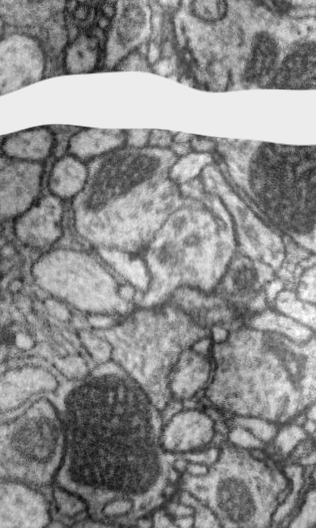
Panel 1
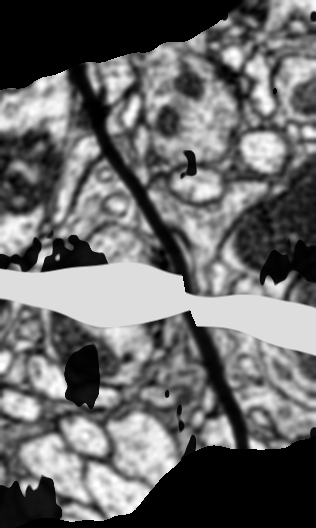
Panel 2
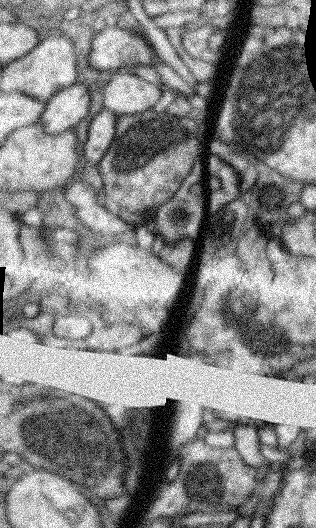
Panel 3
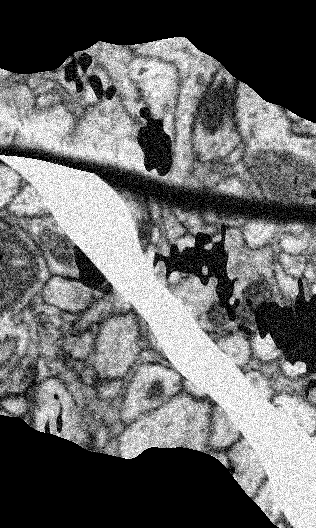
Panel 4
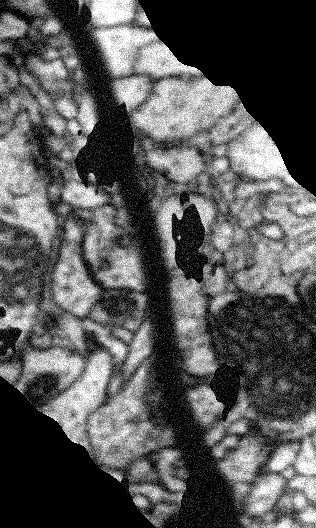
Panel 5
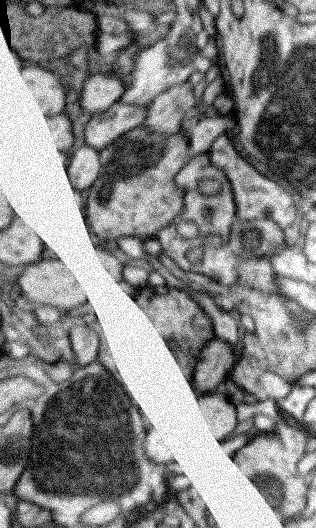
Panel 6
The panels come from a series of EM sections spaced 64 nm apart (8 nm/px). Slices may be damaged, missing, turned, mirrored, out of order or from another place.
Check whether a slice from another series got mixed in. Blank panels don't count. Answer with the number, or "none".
none

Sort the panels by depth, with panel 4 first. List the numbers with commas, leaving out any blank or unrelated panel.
4, 6, 1, 5, 2, 3

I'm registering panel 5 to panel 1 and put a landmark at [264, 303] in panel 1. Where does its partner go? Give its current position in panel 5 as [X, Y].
[125, 338]

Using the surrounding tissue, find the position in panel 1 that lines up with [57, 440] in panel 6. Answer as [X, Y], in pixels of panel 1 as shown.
[80, 435]

